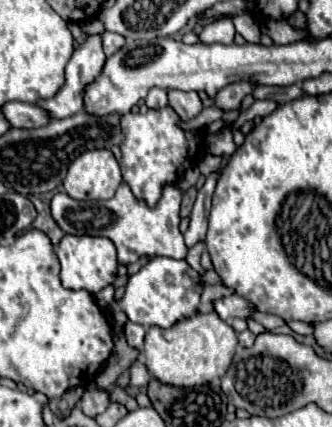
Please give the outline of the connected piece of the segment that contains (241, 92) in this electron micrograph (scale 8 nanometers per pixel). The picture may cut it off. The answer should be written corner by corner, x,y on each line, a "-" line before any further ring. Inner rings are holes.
240,80
240,82
232,82
228,86
224,86
218,96
216,96
216,106
230,112
230,110
236,110
240,108
240,102
246,94
252,94
252,90
256,88
254,82
250,80

